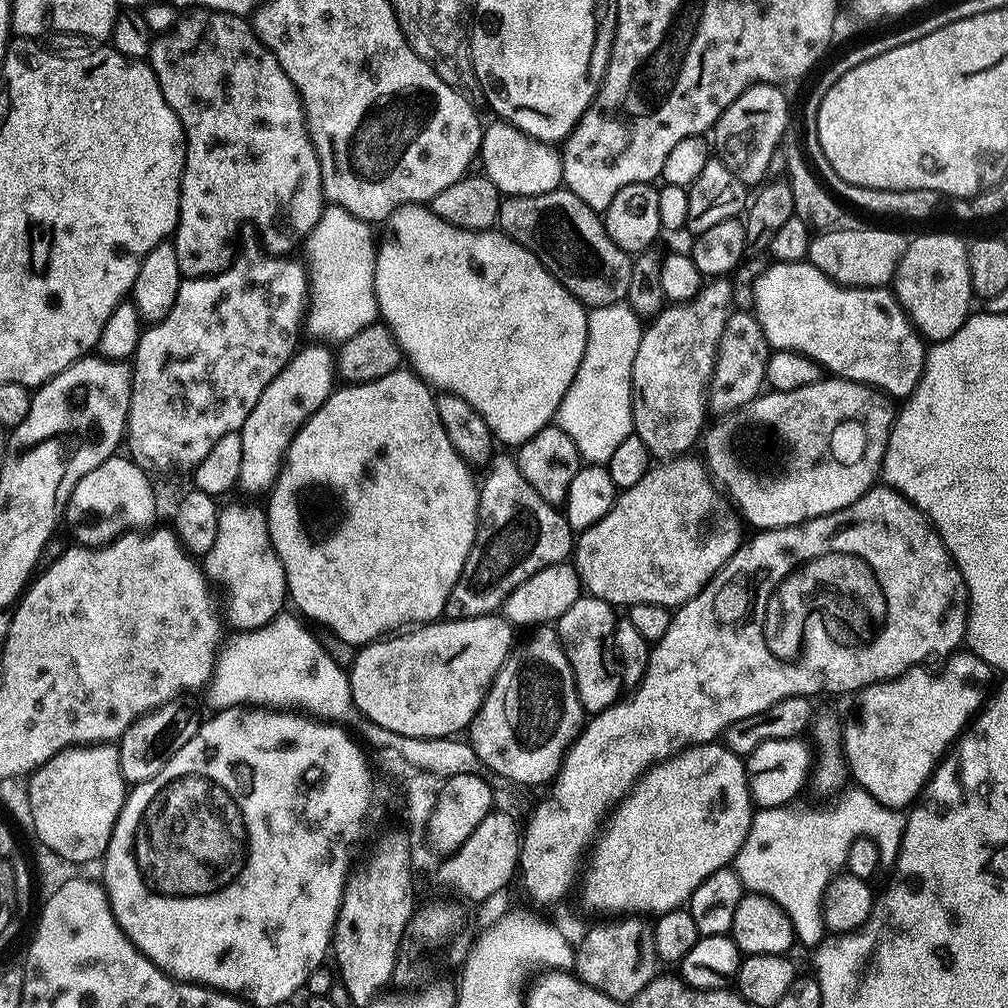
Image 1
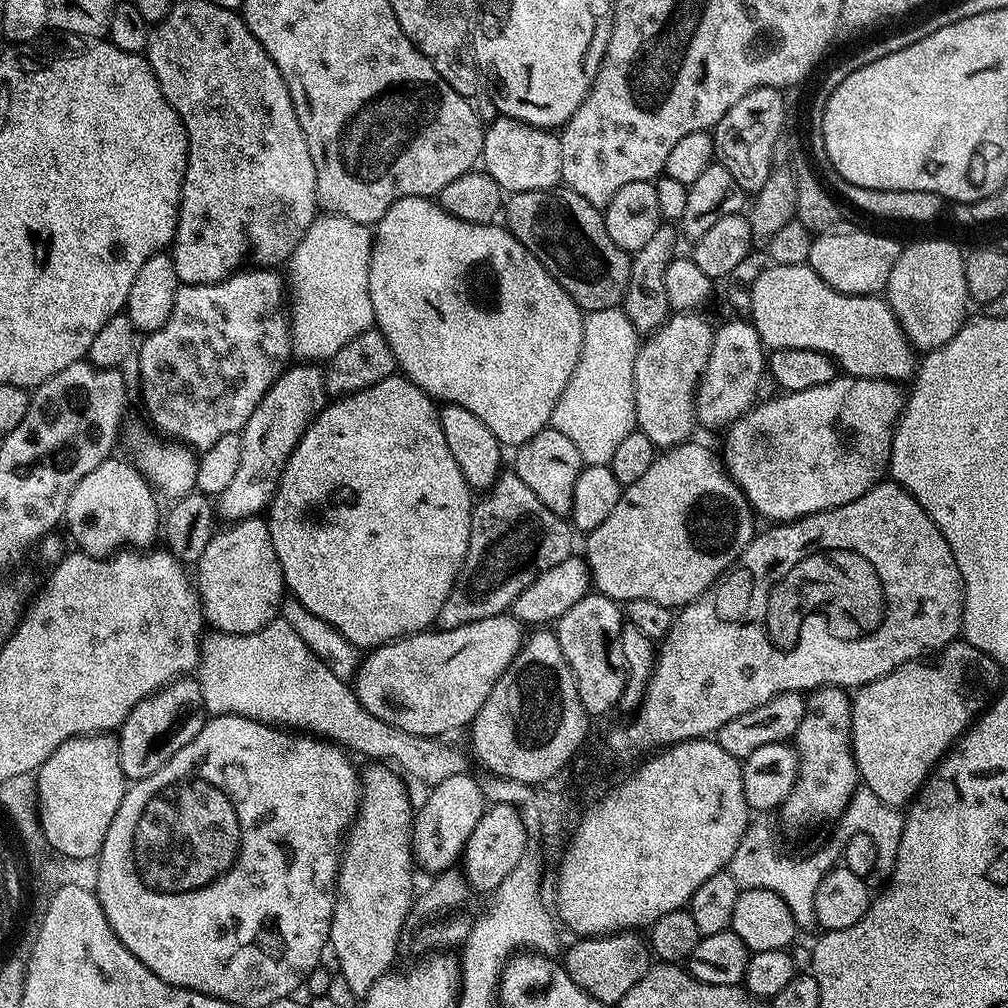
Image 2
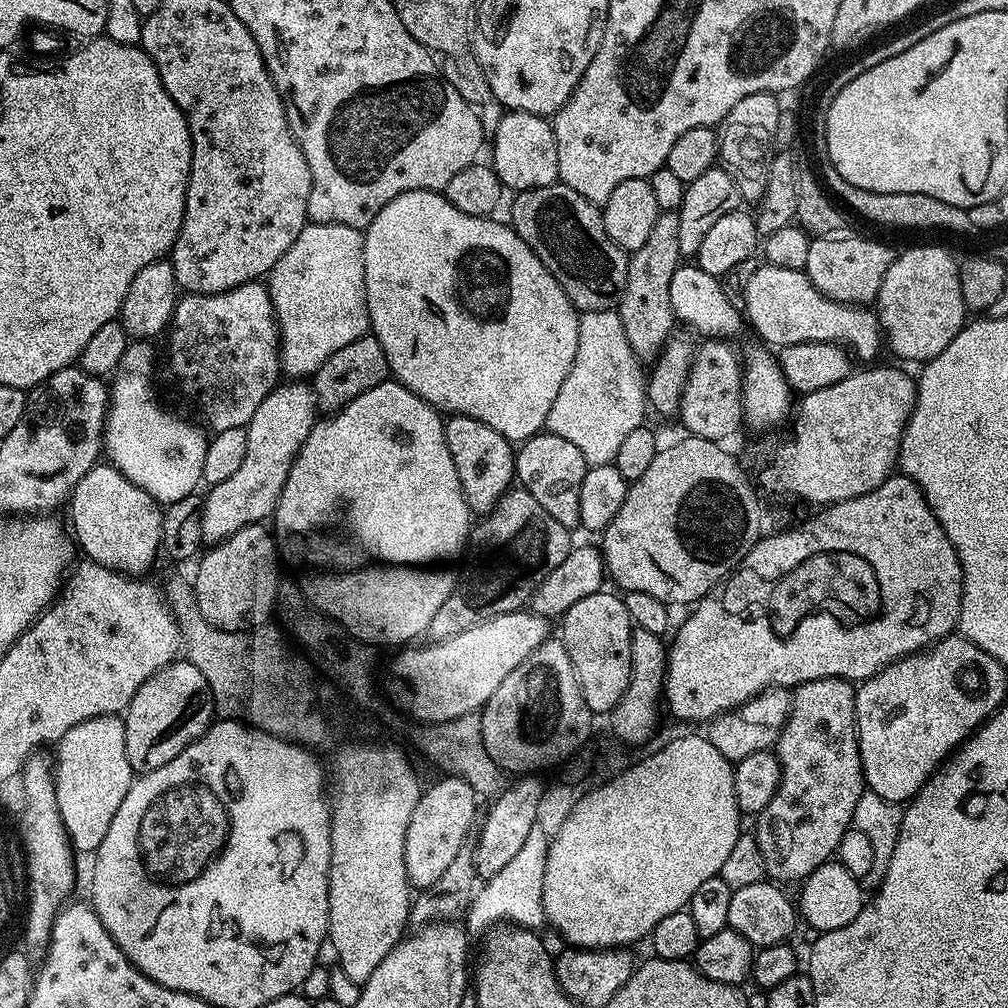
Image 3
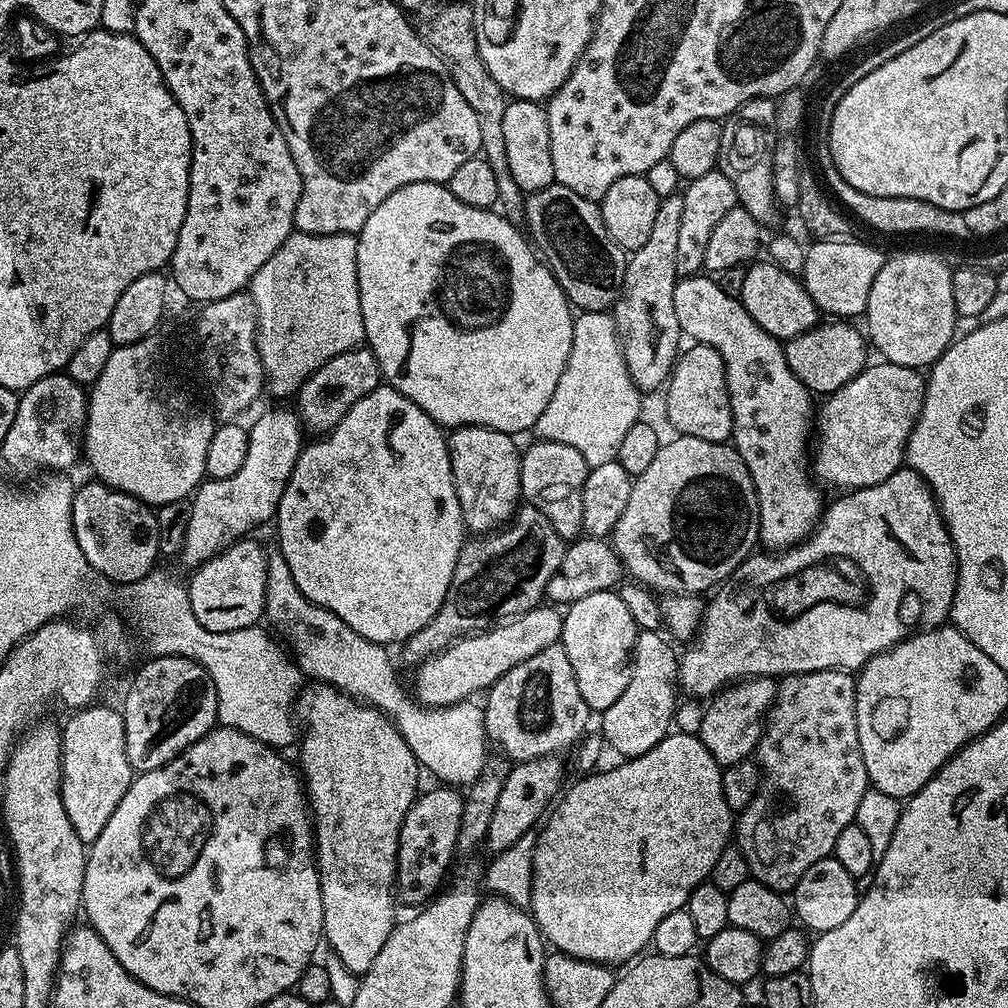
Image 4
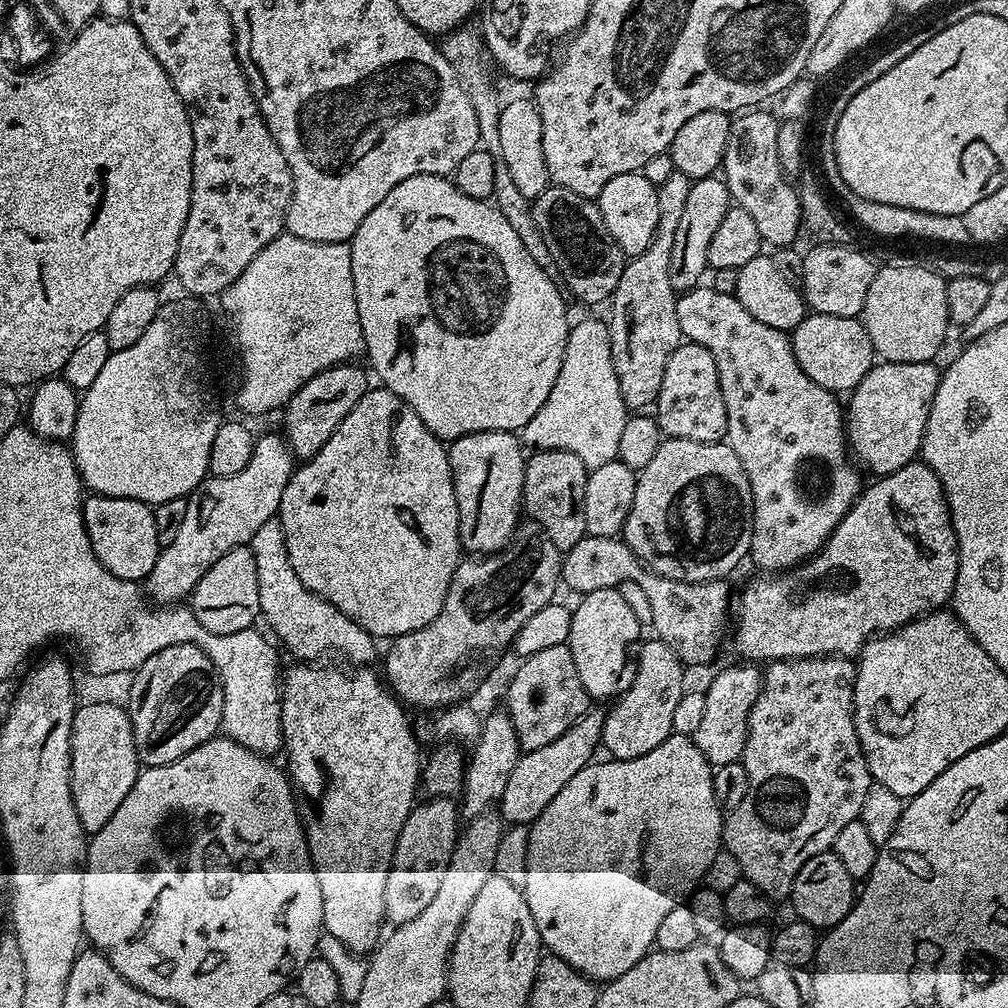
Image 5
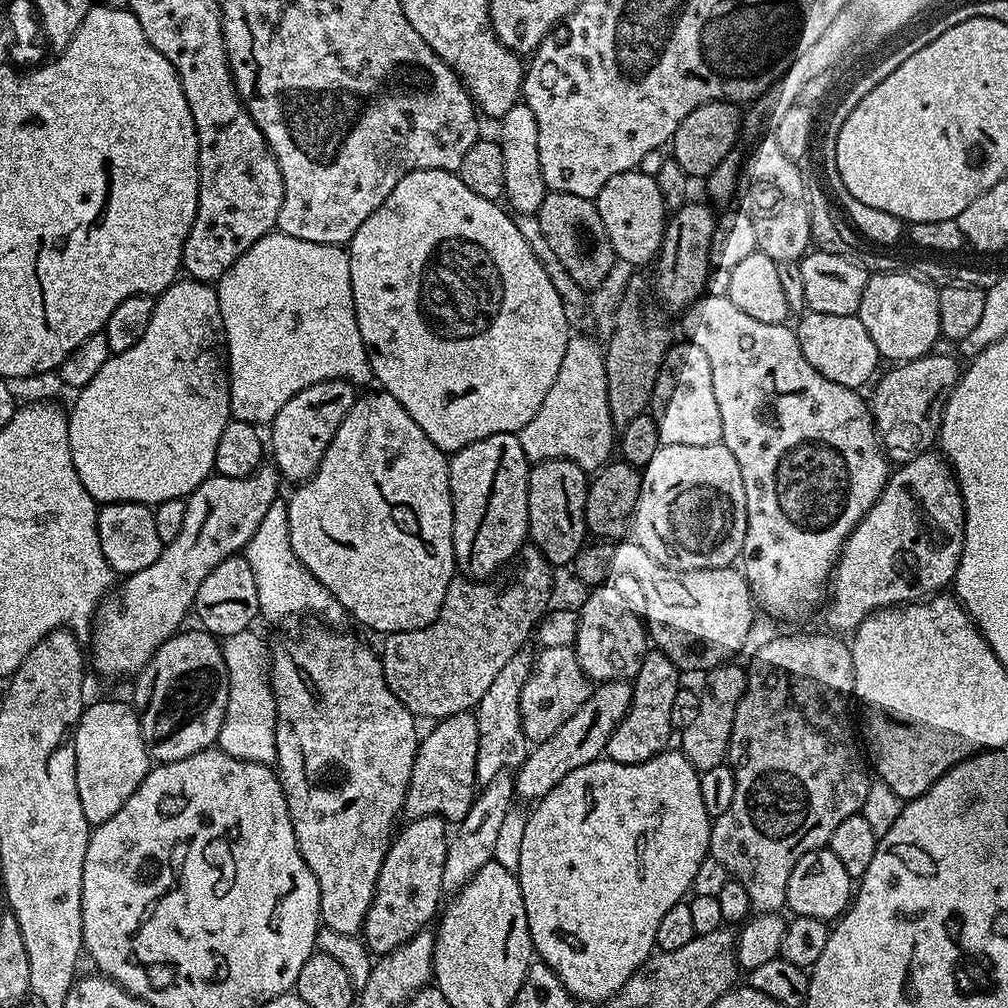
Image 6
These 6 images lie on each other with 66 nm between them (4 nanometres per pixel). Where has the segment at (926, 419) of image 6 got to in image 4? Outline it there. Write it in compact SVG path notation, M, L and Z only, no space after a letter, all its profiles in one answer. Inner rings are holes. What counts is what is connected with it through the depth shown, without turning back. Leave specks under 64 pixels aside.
M887 362L869 363L860 373L851 380L848 385L840 389L838 392L831 393L827 397L828 400L824 405L818 408L818 431L814 436L814 476L817 481L825 480L828 484L840 488L836 490L851 490L853 488L865 488L866 486L874 486L878 482L886 482L886 478L890 478L890 474L894 474L905 463L906 453L908 451L908 439L914 430L914 426L920 417L922 410L922 402L924 401L924 385L926 376L919 368L907 368L906 366L898 366Z

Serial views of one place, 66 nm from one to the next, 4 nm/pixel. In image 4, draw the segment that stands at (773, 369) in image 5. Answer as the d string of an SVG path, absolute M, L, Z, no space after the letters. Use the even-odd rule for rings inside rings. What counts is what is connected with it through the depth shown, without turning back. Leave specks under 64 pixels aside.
M697 274L677 279L674 286L674 315L678 317L681 333L689 341L714 346L714 350L722 354L732 407L731 443L742 462L746 462L750 478L756 487L760 519L759 543L765 544L768 547L765 549L768 550L792 548L811 536L826 507L826 500L820 497L820 492L816 489L817 481L810 471L810 441L814 436L813 393L796 377L794 370L790 370L784 344L776 337L766 334L766 330L762 330L762 326L758 326L758 322L750 318L739 299L726 294L726 290L722 290L722 286L718 286L711 275Z

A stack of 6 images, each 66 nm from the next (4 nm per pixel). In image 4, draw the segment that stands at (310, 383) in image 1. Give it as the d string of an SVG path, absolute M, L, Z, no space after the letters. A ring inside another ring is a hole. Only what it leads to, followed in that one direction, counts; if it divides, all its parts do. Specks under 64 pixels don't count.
M272 408L264 412L248 428L249 449L246 450L246 462L242 462L241 468L230 474L230 478L218 478L217 480L205 479L191 497L192 513L190 514L190 527L186 530L186 542L182 560L191 566L199 566L205 560L214 558L222 550L226 550L234 542L245 539L255 530L259 524L264 524L273 519L276 507L286 490L286 482L290 482L290 474L298 462L300 453L305 447L305 429L299 411L288 408Z

